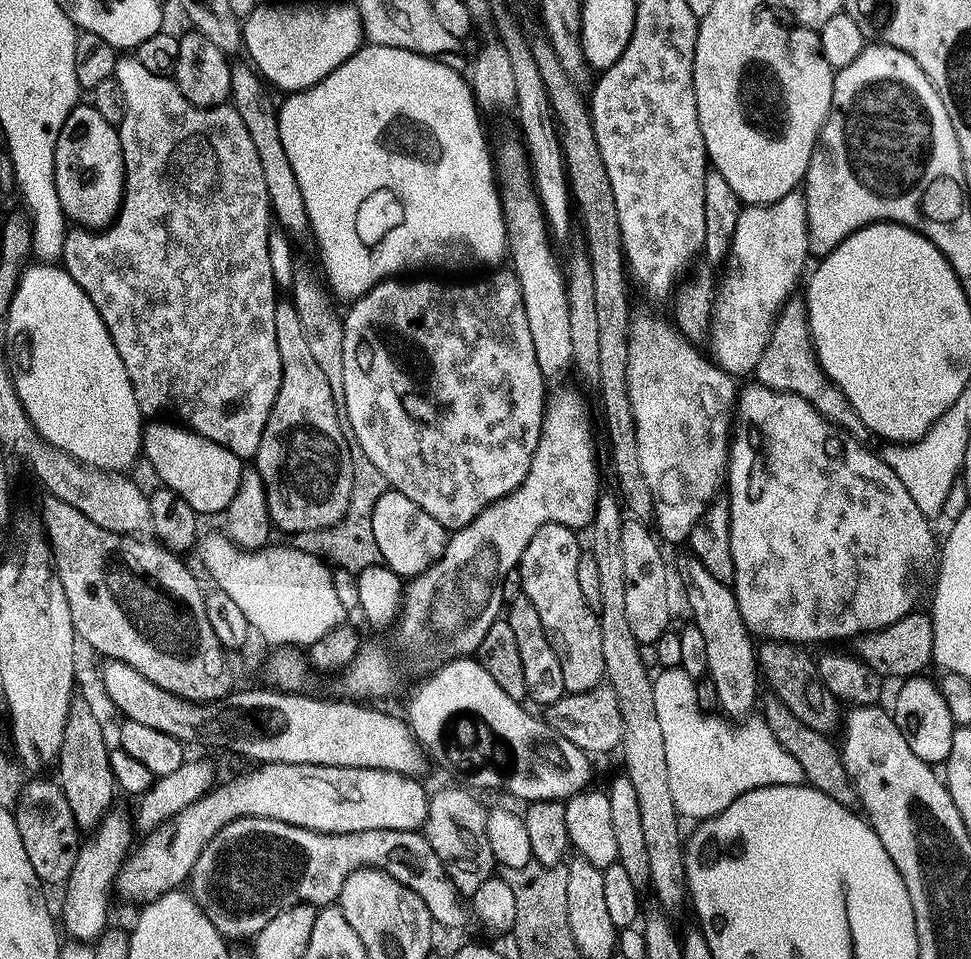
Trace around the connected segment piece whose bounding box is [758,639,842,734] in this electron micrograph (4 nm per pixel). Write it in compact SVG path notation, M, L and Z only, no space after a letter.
M765 639L758 648L758 671L763 683L772 687L769 688L771 695L777 696L780 703L786 706L786 710L790 710L790 714L798 718L798 722L806 722L810 730L832 734L842 724L841 701L830 694L830 690L821 682L816 660L804 652L807 651L801 645L790 644L787 640Z

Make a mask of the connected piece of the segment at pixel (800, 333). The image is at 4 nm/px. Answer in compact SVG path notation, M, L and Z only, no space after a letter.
M792 298L781 308L776 317L770 342L766 350L762 350L762 358L758 358L758 366L754 373L755 383L773 388L779 392L798 394L806 398L826 419L853 438L865 435L866 429L862 418L850 406L850 402L836 388L836 383L822 370L816 361L816 350L812 347L812 335L808 329L808 305L803 299Z

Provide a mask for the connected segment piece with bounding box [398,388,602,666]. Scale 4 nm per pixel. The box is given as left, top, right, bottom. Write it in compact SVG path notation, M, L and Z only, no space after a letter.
M568 388L560 392L556 400L549 399L544 410L544 421L540 431L540 441L534 450L530 470L526 478L510 494L495 500L474 522L465 528L455 529L448 537L444 554L422 574L411 577L402 592L402 603L398 613L400 644L412 648L420 664L439 666L450 660L471 657L478 650L486 630L495 620L501 619L505 602L502 596L503 579L506 574L517 571L530 538L547 524L561 524L573 530L587 529L596 513L596 503L600 501L600 468L596 465L596 440L592 437L592 416L584 396Z

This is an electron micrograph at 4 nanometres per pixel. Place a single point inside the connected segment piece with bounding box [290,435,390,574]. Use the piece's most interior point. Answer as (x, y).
(350, 544)

